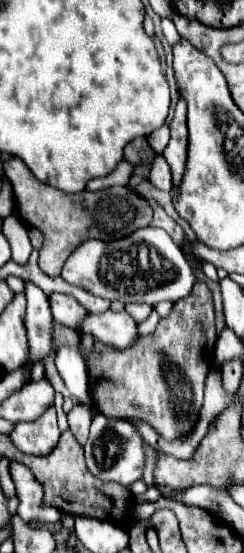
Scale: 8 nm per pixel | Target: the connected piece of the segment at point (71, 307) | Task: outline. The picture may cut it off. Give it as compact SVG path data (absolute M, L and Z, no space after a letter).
M50 294L48 296L50 300L50 306L52 306L52 314L56 318L56 322L68 326L68 328L74 328L74 324L80 324L80 320L88 314L72 296L68 294Z

